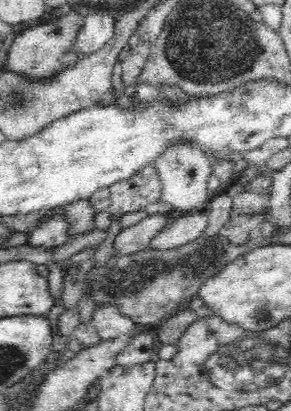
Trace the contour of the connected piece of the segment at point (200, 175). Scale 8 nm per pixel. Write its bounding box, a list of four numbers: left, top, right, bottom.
[153,140,213,214]

